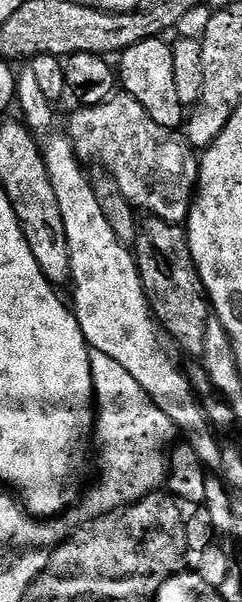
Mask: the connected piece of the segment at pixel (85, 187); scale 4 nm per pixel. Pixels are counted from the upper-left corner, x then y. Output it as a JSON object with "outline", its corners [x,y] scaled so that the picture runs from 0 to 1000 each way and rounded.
{"outline":[[[124,113],[79,118],[66,169],[74,183],[83,176],[99,188],[99,208],[161,231],[165,256],[182,262],[207,306],[223,309],[223,326],[240,326],[240,346],[256,346],[256,372],[273,372],[273,405],[298,453],[289,502],[339,545],[339,558],[393,586],[488,598],[488,605],[504,605],[504,611],[521,611],[521,618],[537,618],[537,625],[587,638],[603,658],[620,658],[620,664],[636,664],[636,671],[653,671],[653,678],[702,691],[715,709],[740,719],[748,714],[777,726],[764,728],[769,739],[818,754],[831,772],[847,777],[905,776],[917,738],[888,728],[897,723],[851,691],[843,669],[793,641],[764,610],[744,610],[723,591],[678,576],[682,563],[645,530],[628,527],[628,510],[595,490],[595,473],[550,417],[488,399],[450,367],[421,359],[368,291],[314,261],[277,221],[231,223],[215,211],[231,203],[231,189],[215,184],[227,183],[223,173],[190,166]]]}

